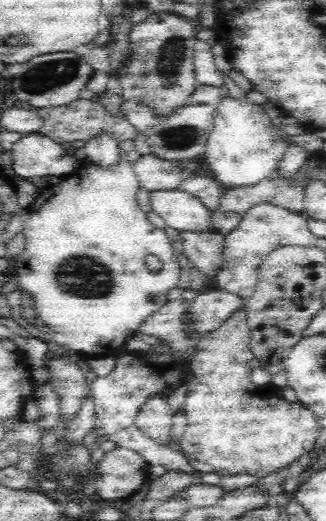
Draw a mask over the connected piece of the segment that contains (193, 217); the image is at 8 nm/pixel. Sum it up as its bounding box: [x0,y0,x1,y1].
[150,190,213,232]

